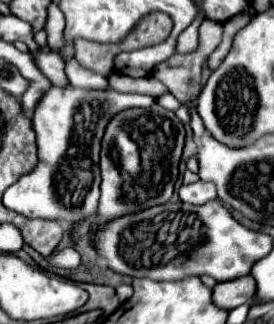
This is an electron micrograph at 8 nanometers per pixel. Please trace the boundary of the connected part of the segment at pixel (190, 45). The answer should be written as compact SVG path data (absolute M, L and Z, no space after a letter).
M196 17L190 27L186 27L178 37L178 51L180 53L192 53L198 49L198 27L204 21L204 17Z

